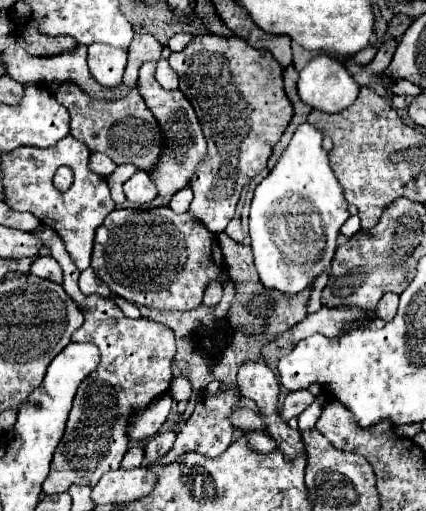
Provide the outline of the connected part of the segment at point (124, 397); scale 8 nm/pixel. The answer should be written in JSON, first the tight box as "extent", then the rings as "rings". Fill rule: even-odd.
{"extent":[34,226,176,494],"rings":[[[42,226],[34,234],[52,252],[56,262],[64,270],[64,290],[78,306],[86,306],[84,324],[72,336],[72,342],[92,342],[100,348],[102,360],[78,388],[74,406],[66,424],[66,432],[54,452],[50,474],[42,486],[44,494],[62,494],[70,486],[96,486],[108,470],[118,470],[122,456],[128,452],[128,416],[132,410],[140,410],[150,404],[152,398],[170,390],[172,362],[176,356],[174,332],[164,324],[146,318],[126,318],[114,300],[102,300],[100,296],[84,296],[78,288],[80,270],[68,256],[60,236]]]}

